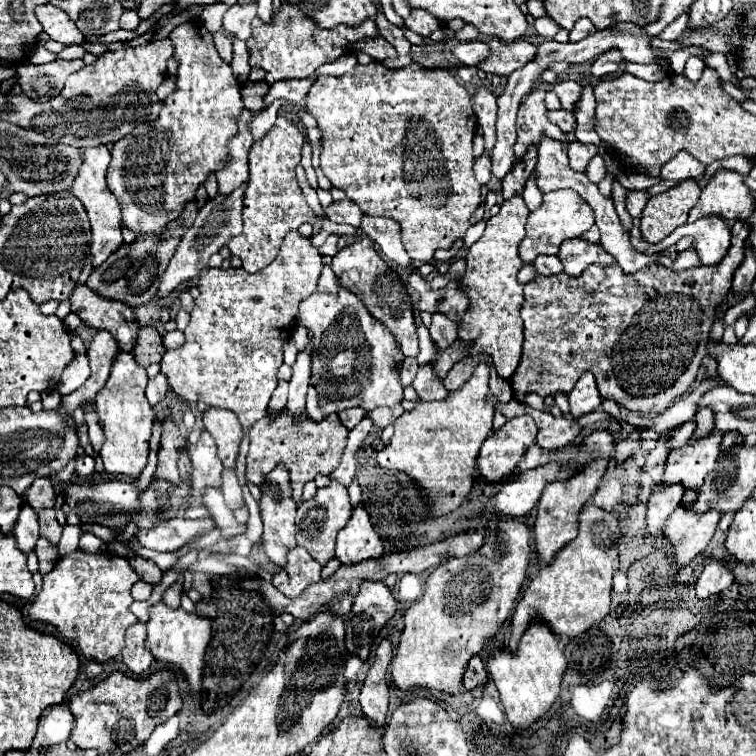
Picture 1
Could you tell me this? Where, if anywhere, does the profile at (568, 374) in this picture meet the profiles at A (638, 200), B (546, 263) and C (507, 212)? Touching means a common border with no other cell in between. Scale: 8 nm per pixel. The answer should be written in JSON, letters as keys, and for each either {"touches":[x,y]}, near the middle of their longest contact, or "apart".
{"A":"apart","B":{"touches":[549,275]},"C":{"touches":[523,332]}}

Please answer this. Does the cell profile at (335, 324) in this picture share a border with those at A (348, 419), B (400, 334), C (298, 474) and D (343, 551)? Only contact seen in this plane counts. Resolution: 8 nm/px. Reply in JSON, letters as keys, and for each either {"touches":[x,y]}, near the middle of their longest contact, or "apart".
{"A":{"touches":[354,407]},"B":{"touches":[368,310]},"C":{"touches":[319,420]},"D":"apart"}

